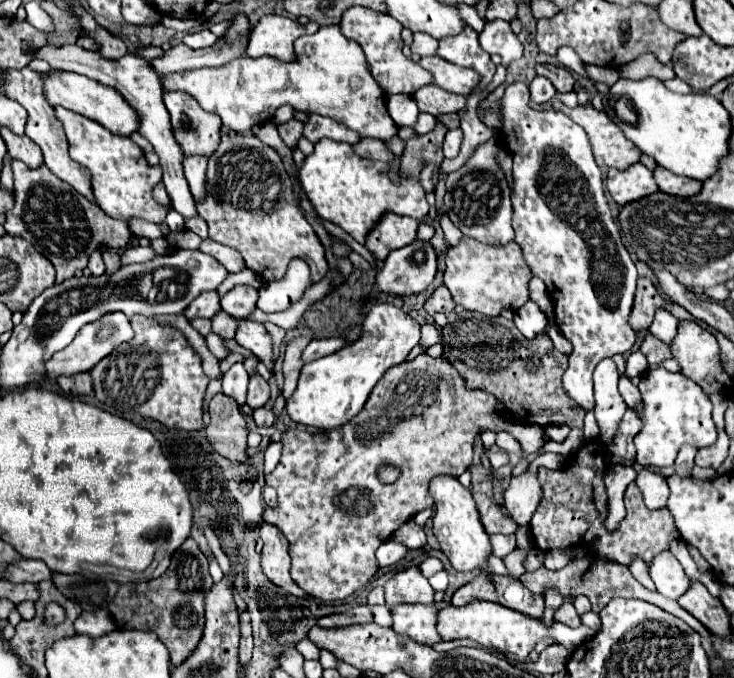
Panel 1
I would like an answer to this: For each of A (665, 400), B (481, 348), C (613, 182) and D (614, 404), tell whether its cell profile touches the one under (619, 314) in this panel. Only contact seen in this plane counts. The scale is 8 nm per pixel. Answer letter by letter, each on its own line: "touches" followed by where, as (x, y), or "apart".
A: apart
B: touches (565, 390)
C: touches (604, 182)
D: touches (593, 382)

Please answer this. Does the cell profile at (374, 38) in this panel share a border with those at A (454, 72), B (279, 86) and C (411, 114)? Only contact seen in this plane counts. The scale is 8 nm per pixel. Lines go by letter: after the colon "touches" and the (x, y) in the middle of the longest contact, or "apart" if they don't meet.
A: touches (426, 70)
B: touches (353, 41)
C: touches (400, 93)

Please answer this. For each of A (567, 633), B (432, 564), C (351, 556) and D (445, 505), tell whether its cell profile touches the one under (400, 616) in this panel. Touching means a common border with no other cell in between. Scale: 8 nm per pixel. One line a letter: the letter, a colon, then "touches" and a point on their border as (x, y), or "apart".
A: touches (436, 623)
B: apart
C: apart
D: apart

